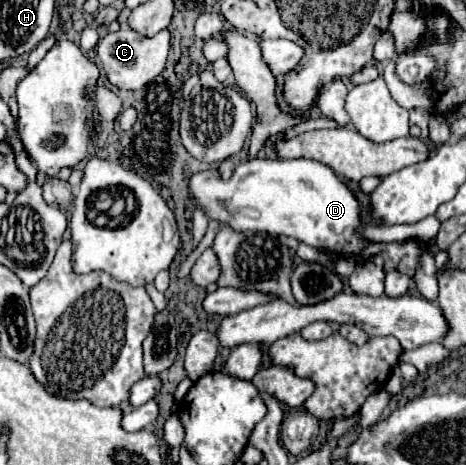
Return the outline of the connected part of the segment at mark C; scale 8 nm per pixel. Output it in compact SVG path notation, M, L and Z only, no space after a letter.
M121 28L119 32L105 34L97 42L97 56L107 74L107 80L119 90L139 90L147 82L157 78L165 68L167 52L169 52L169 30L161 30L153 38L143 38L141 34L129 28Z

